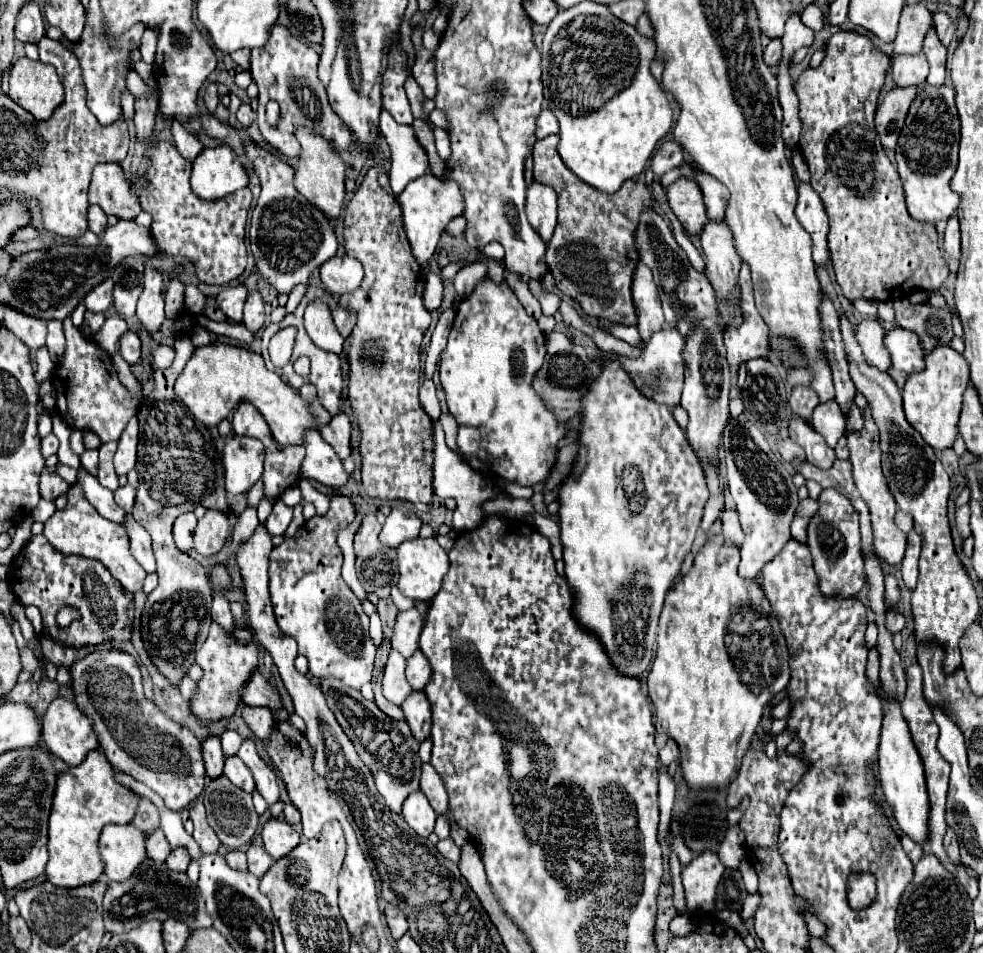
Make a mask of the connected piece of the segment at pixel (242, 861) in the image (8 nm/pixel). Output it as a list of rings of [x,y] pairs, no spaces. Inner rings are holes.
[[[232,850],[226,854],[226,862],[234,868],[234,870],[246,870],[246,854],[240,850]]]

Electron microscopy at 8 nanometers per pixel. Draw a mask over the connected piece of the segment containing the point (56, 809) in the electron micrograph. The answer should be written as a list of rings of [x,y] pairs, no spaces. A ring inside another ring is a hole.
[[[100,750],[88,752],[82,764],[68,768],[56,776],[56,794],[52,798],[52,812],[48,820],[48,854],[50,860],[46,864],[46,878],[58,888],[78,888],[84,884],[92,884],[104,872],[104,864],[98,854],[98,836],[106,824],[128,824],[136,812],[136,794],[112,778],[114,768],[106,760]]]

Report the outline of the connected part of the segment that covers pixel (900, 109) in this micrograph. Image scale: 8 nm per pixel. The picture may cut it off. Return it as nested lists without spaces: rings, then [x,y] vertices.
[[[892,88],[876,110],[876,130],[884,148],[894,148],[904,126],[908,108],[916,98],[918,88]]]

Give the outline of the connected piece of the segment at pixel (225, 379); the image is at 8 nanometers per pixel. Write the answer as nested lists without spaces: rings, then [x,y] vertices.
[[[210,344],[194,350],[184,372],[174,384],[174,392],[190,408],[196,420],[206,426],[216,426],[230,414],[232,408],[240,406],[242,402],[248,402],[260,410],[272,430],[274,440],[282,446],[302,444],[306,428],[316,428],[332,418],[318,404],[318,400],[308,406],[300,398],[300,394],[296,394],[296,390],[292,390],[286,382],[282,382],[278,374],[266,368],[264,358],[260,354],[230,344]]]

